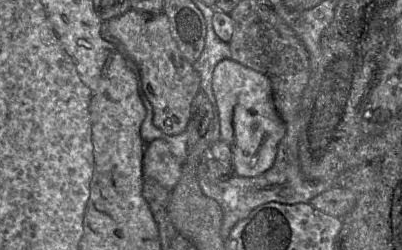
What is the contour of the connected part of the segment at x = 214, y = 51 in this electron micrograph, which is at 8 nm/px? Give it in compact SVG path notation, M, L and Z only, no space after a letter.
M206 22L205 46L201 56L193 63L193 66L200 76L200 90L209 98L214 113L216 101L212 89L213 71L216 65L226 58L230 58L229 44L216 35L212 22Z

